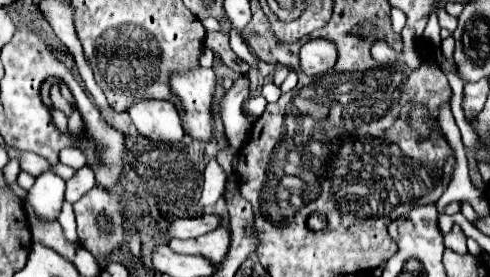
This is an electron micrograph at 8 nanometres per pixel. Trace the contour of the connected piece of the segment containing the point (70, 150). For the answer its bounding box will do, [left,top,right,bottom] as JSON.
[59,145,85,169]

